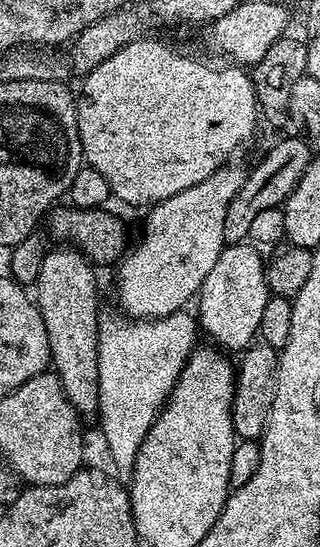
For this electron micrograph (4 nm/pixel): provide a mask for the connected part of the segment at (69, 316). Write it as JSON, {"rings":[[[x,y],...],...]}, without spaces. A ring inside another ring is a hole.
{"rings":[[[56,246],[56,249],[45,251],[42,258],[42,270],[34,285],[34,303],[40,309],[42,322],[46,326],[48,354],[51,367],[56,377],[62,382],[66,398],[81,417],[95,417],[100,411],[98,402],[98,342],[100,341],[100,304],[96,301],[96,272],[87,256],[77,252],[71,246]]]}

